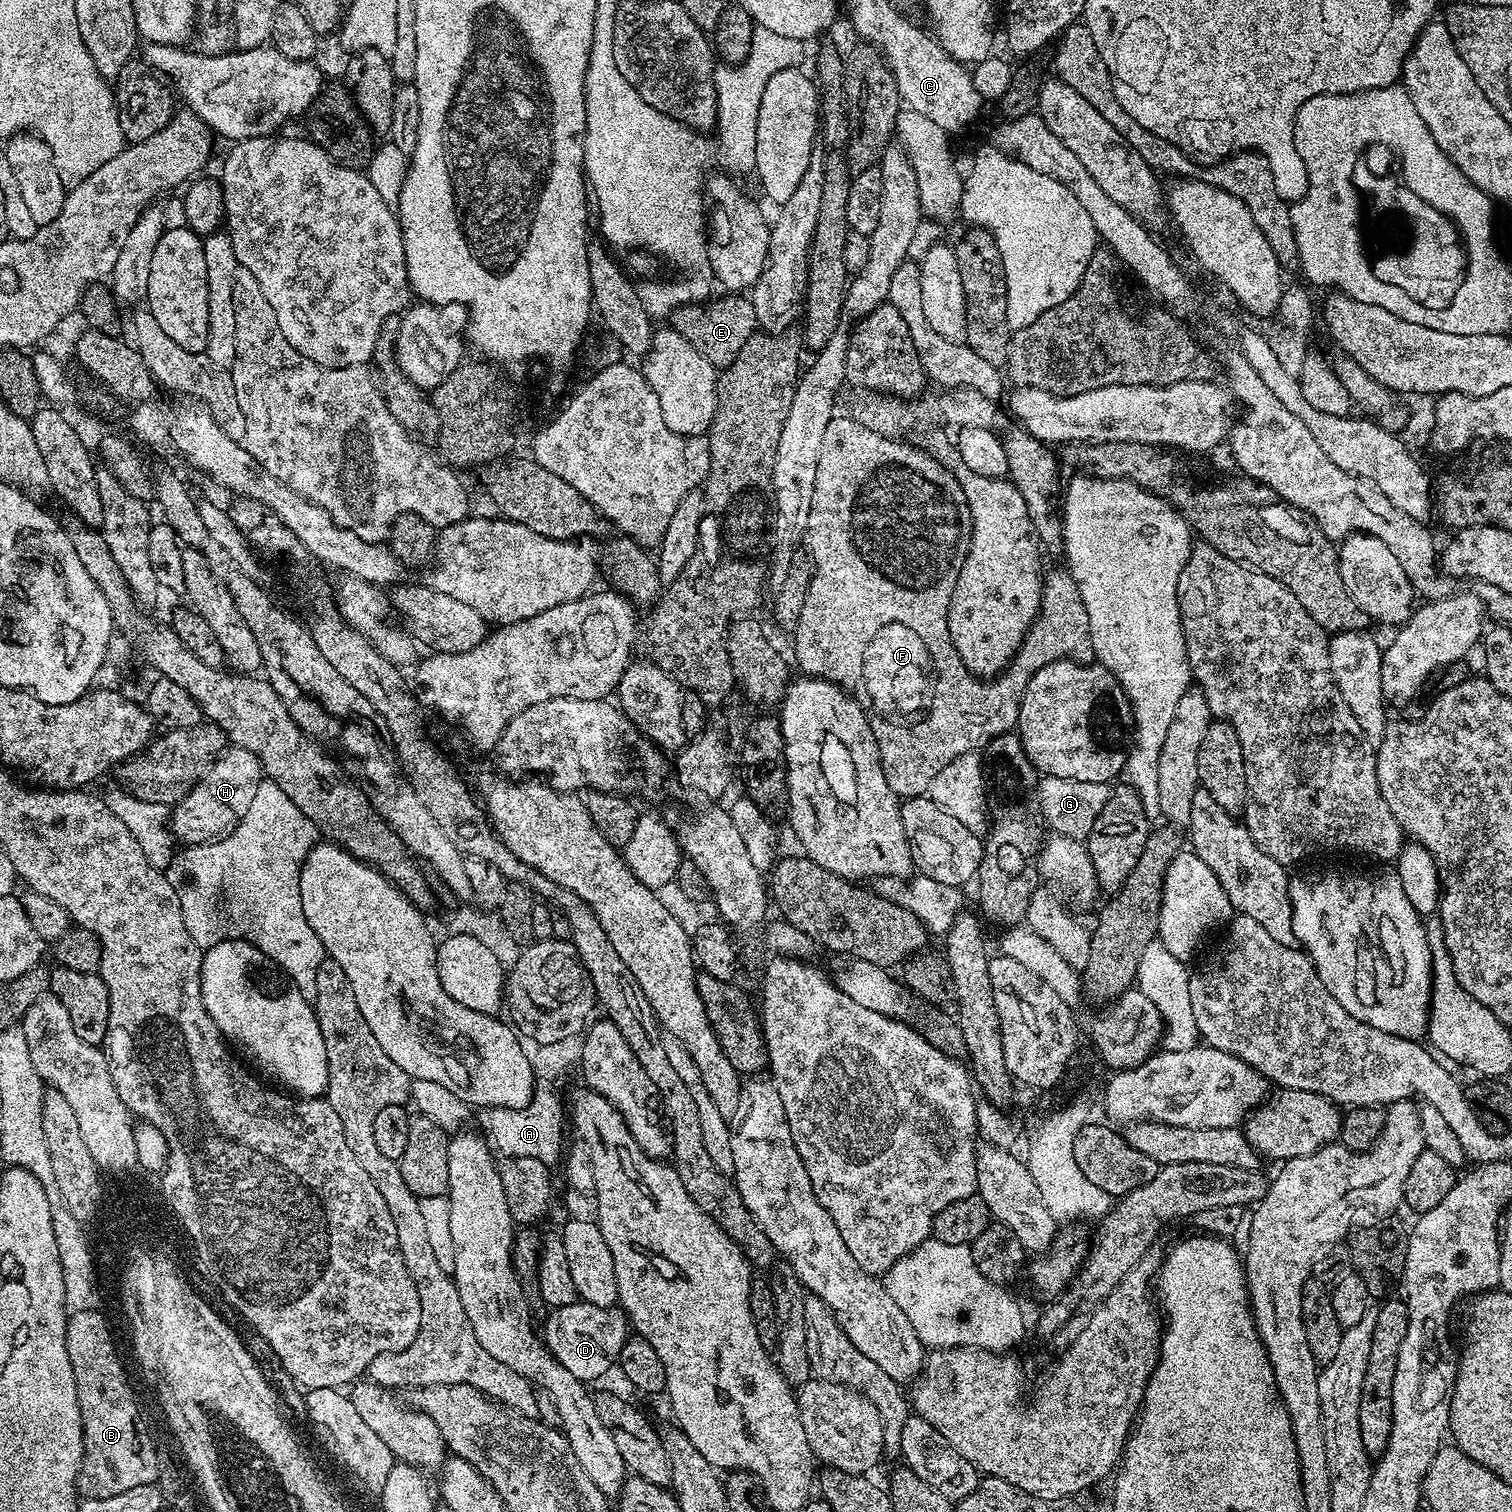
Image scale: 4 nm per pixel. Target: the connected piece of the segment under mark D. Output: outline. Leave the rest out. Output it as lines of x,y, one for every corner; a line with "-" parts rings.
577,1302
570,1306
551,1309
550,1315
544,1321
546,1321
544,1328
542,1324
544,1345
559,1364
566,1366
566,1370
574,1374
574,1378
585,1382
598,1379
611,1364
613,1367
619,1361
622,1346
630,1335
628,1318
616,1306
603,1308

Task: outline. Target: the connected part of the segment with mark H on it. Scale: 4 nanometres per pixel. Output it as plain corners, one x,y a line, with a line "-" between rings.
229,747
212,763
208,773
201,778
188,794
174,805
170,812
172,835
181,845
206,844
219,840
231,832
242,814
250,807
254,790
258,790
262,773
258,758
250,750

